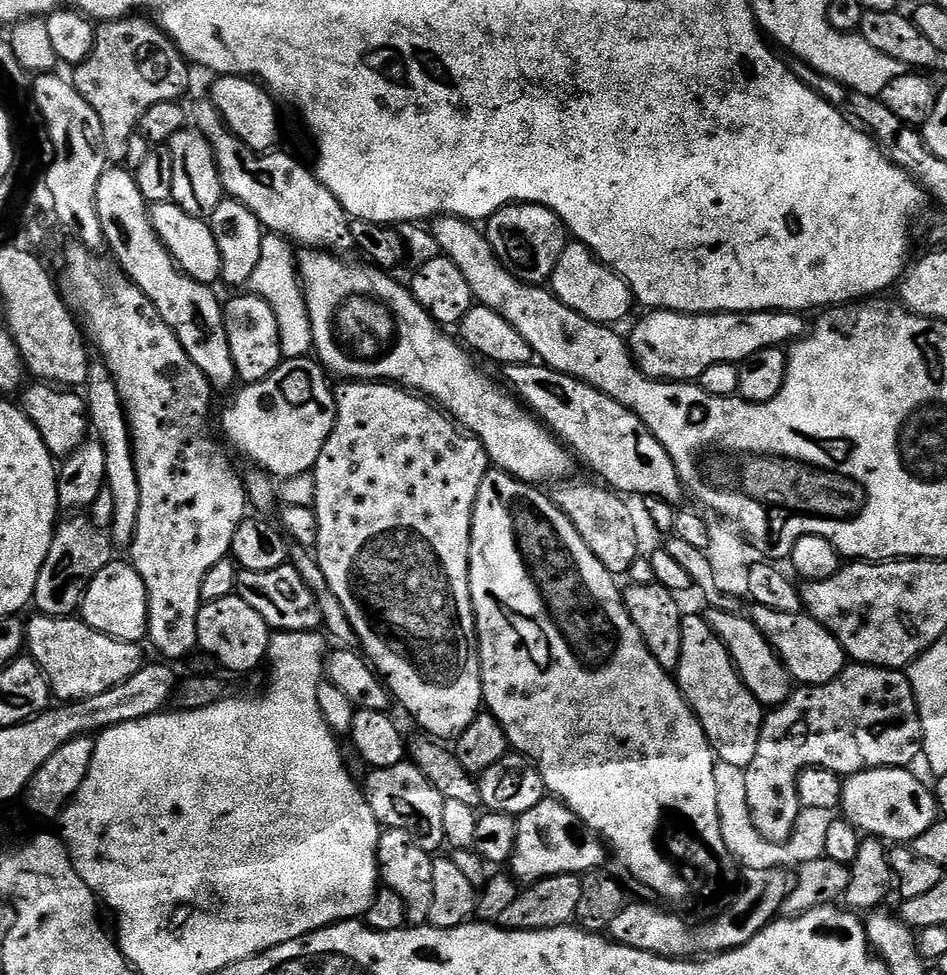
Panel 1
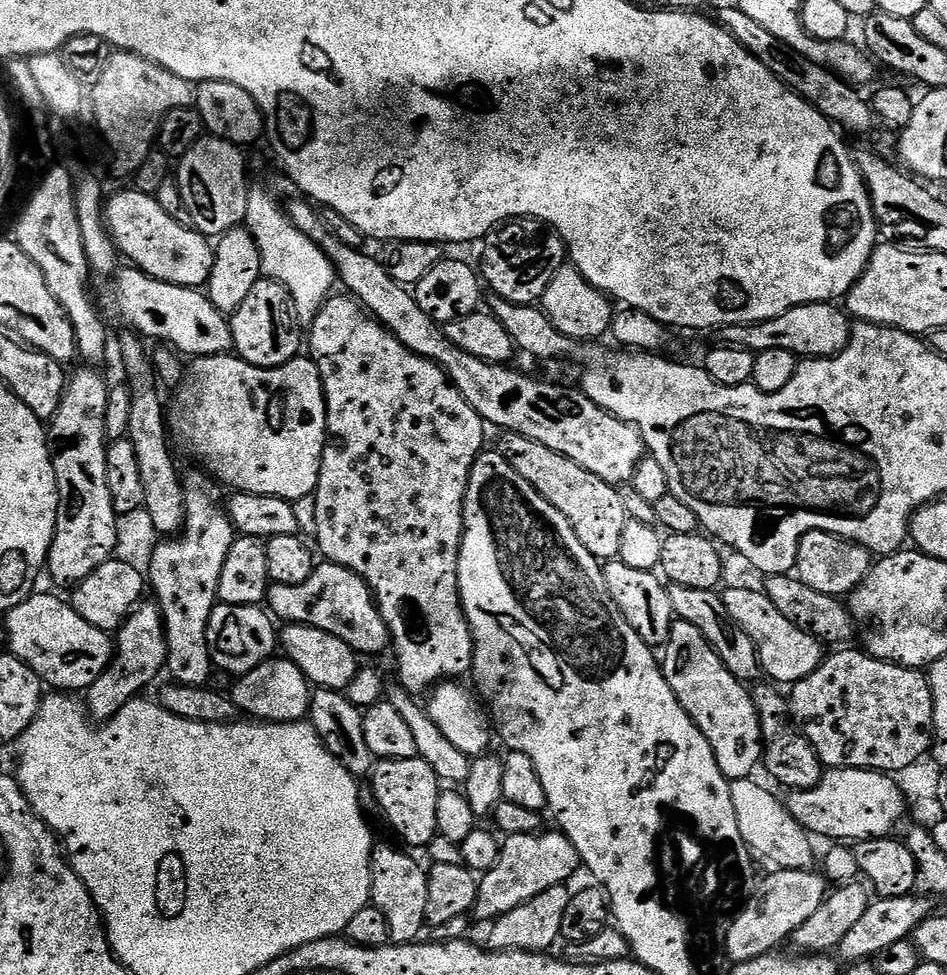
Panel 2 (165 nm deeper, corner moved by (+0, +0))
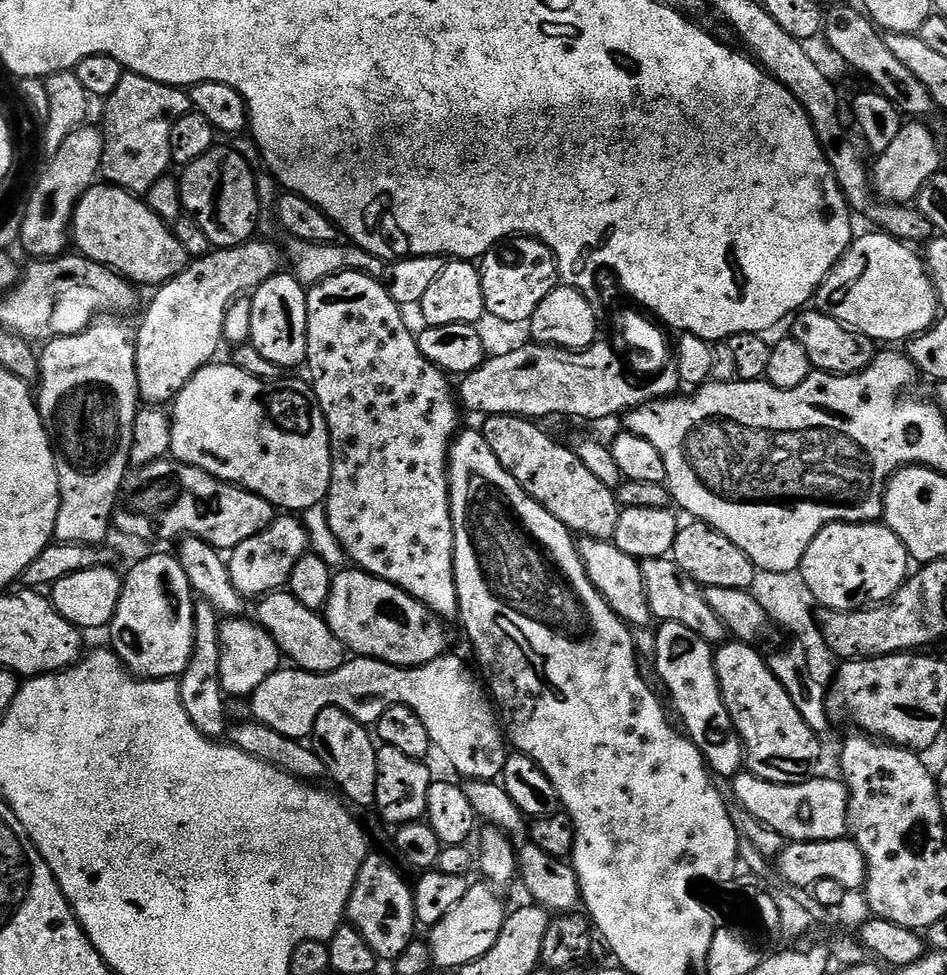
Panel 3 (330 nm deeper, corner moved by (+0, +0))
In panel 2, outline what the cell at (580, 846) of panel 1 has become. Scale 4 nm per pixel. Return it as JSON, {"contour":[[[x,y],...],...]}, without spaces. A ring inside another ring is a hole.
{"contour":[[[551,831],[514,833],[500,844],[500,856],[496,864],[479,877],[475,915],[480,915],[485,922],[497,920],[506,914],[506,910],[522,906],[522,902],[542,894],[542,890],[550,890],[550,886],[559,884],[567,885],[568,879],[576,871],[581,871],[582,861],[576,847],[563,832]]]}

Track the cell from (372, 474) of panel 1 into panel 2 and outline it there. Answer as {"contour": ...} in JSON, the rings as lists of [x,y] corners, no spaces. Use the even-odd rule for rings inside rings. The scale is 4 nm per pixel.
{"contour":[[[347,294],[329,295],[324,301],[322,310],[314,318],[314,322],[310,325],[306,332],[306,344],[312,347],[310,351],[310,359],[318,366],[320,377],[322,378],[322,386],[324,387],[324,401],[326,402],[326,410],[328,411],[328,443],[324,446],[322,454],[322,466],[320,467],[320,477],[318,478],[318,486],[315,490],[316,497],[316,527],[314,529],[314,537],[316,536],[315,547],[320,547],[319,555],[323,557],[329,564],[340,564],[343,568],[354,570],[368,584],[368,589],[372,591],[372,597],[376,599],[376,608],[382,614],[382,618],[388,627],[390,637],[391,651],[396,651],[396,668],[400,671],[399,687],[413,694],[427,693],[433,686],[451,681],[453,678],[464,678],[460,676],[468,676],[472,670],[472,631],[468,628],[468,620],[464,616],[464,607],[460,605],[460,587],[458,586],[458,558],[460,557],[460,539],[464,536],[464,495],[468,489],[468,479],[472,473],[472,467],[480,453],[485,451],[484,431],[486,425],[484,420],[474,410],[474,406],[470,406],[470,402],[466,402],[466,398],[462,398],[462,394],[448,380],[448,376],[434,362],[430,362],[426,358],[422,358],[418,354],[414,354],[406,346],[402,346],[402,342],[398,342],[398,338],[394,338],[394,334],[390,334],[385,328],[380,325],[375,318],[361,308],[360,303]]]}

